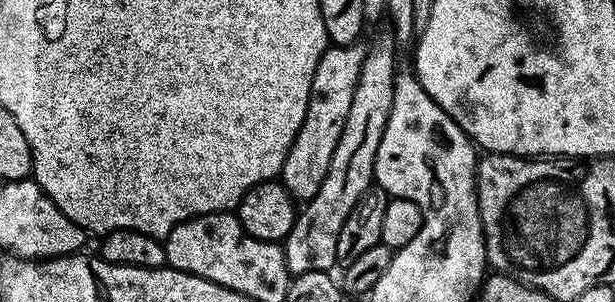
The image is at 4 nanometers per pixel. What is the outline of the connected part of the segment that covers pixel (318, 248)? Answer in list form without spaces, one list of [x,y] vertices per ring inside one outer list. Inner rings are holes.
[[[384,31],[377,34],[371,45],[366,46],[366,51],[365,63],[361,63],[357,91],[353,91],[349,119],[345,119],[345,131],[341,131],[337,151],[333,151],[325,183],[321,183],[321,191],[317,191],[317,195],[313,195],[313,199],[306,202],[304,209],[307,210],[304,213],[302,210],[296,216],[289,235],[282,242],[287,270],[292,275],[334,270],[334,265],[337,265],[337,239],[341,239],[341,227],[345,227],[349,211],[357,207],[357,199],[369,192],[375,180],[377,147],[381,147],[381,135],[385,135],[385,123],[389,123],[389,111],[393,107],[397,68],[394,33]]]

